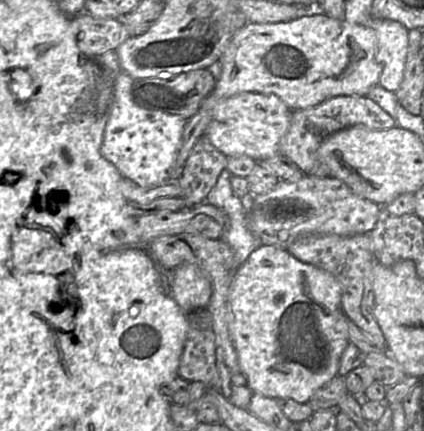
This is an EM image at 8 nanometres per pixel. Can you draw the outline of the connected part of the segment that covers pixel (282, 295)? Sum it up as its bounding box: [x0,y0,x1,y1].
[228,245,350,403]

